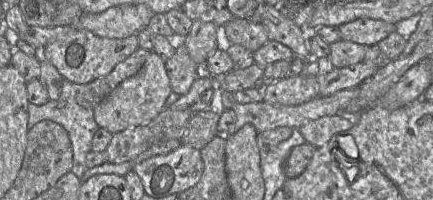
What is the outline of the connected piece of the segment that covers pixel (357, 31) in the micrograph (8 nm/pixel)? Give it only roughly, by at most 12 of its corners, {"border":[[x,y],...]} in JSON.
{"border":[[359,18],[337,27],[343,40],[377,45],[396,25]]}

